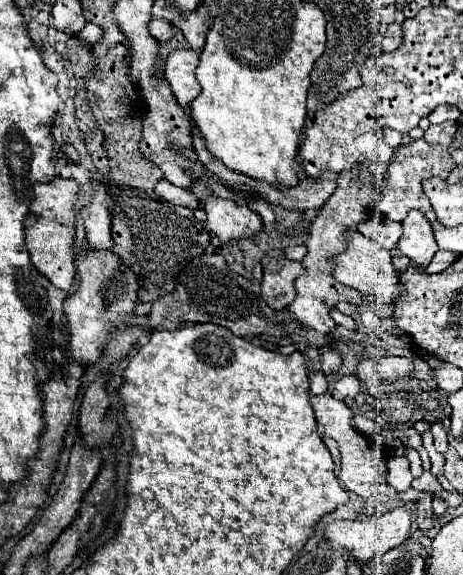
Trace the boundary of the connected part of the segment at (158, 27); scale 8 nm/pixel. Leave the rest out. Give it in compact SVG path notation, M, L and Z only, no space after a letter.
M152 19L148 25L148 31L156 41L170 41L174 37L174 27L166 19Z

